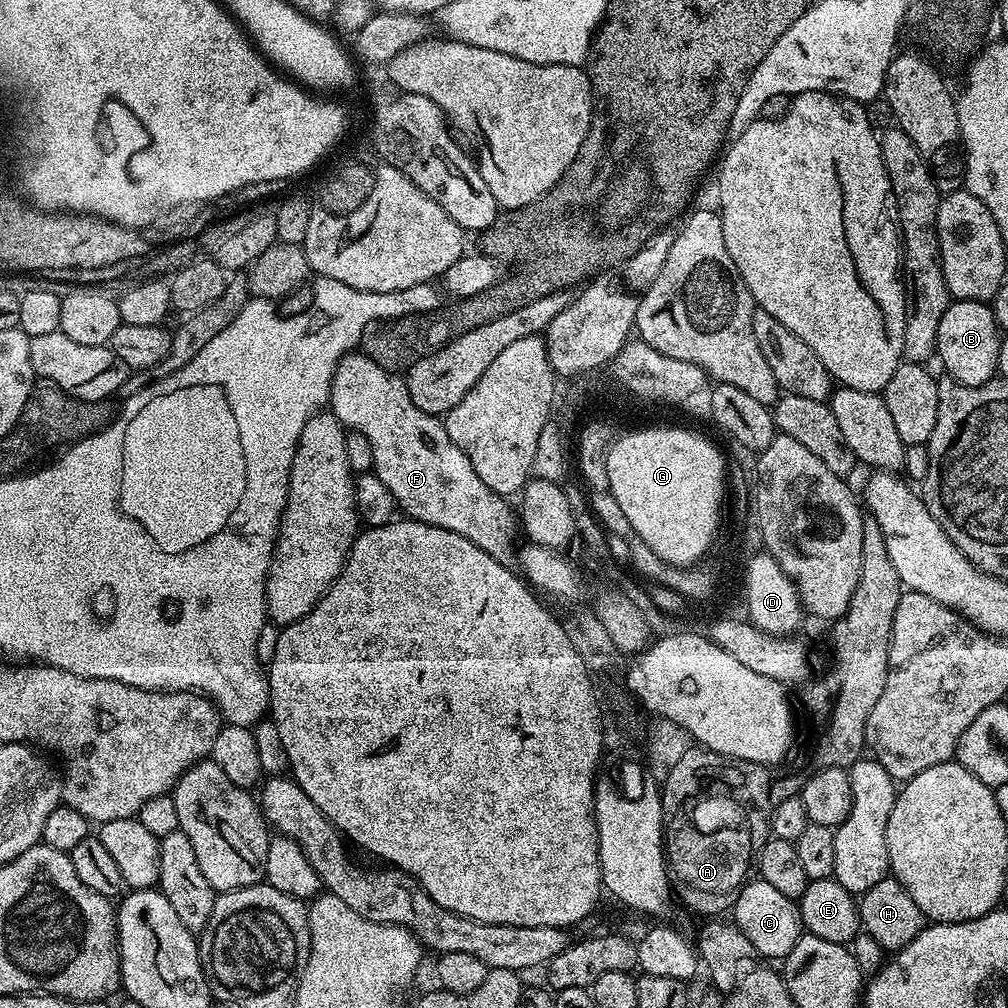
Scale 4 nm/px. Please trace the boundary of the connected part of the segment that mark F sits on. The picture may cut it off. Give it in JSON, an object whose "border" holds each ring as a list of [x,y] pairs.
{"border":[[[353,350],[340,361],[336,368],[336,374],[332,379],[332,398],[330,401],[330,411],[344,423],[345,429],[361,432],[366,434],[366,439],[370,441],[370,446],[374,446],[374,462],[372,463],[372,472],[376,474],[378,479],[385,483],[386,488],[395,500],[395,507],[403,513],[405,517],[417,520],[423,524],[433,524],[439,528],[450,530],[454,534],[462,534],[462,538],[466,538],[470,542],[474,542],[474,546],[478,546],[482,550],[486,550],[486,554],[490,554],[496,560],[503,561],[504,555],[512,548],[512,535],[518,532],[518,516],[505,497],[500,496],[496,492],[492,492],[486,482],[482,482],[482,478],[478,478],[478,474],[474,474],[474,466],[470,466],[470,458],[466,458],[466,454],[462,454],[462,450],[458,450],[458,446],[454,446],[454,442],[450,438],[448,431],[444,429],[444,421],[441,417],[431,416],[422,410],[418,410],[418,406],[414,406],[414,402],[410,398],[410,390],[403,375],[387,372],[382,366],[378,366],[378,362],[374,362],[369,356],[361,354],[359,351]]]}

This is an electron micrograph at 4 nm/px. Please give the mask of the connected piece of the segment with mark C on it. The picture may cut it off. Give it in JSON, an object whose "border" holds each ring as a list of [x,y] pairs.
{"border":[[[759,878],[749,879],[744,887],[740,889],[736,903],[730,909],[730,916],[736,925],[740,927],[742,934],[746,934],[746,938],[750,938],[750,946],[754,946],[756,956],[760,958],[765,956],[768,959],[765,961],[768,962],[783,961],[784,957],[790,954],[790,950],[794,950],[794,946],[802,934],[800,910],[797,901],[786,898],[786,894],[774,890],[774,886],[770,886],[770,882]]]}

